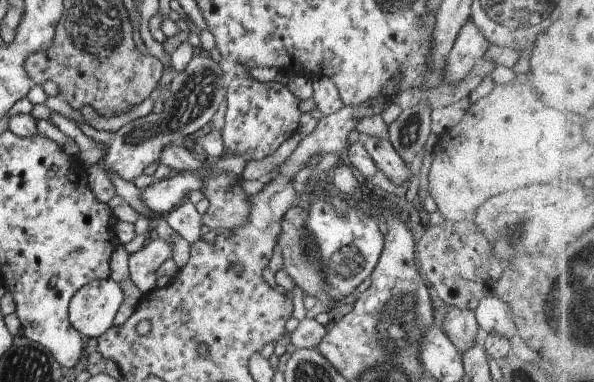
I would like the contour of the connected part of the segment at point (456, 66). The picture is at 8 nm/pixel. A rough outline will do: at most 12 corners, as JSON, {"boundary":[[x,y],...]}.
{"boundary":[[468,19],[447,55],[442,82],[459,84],[489,43]]}

